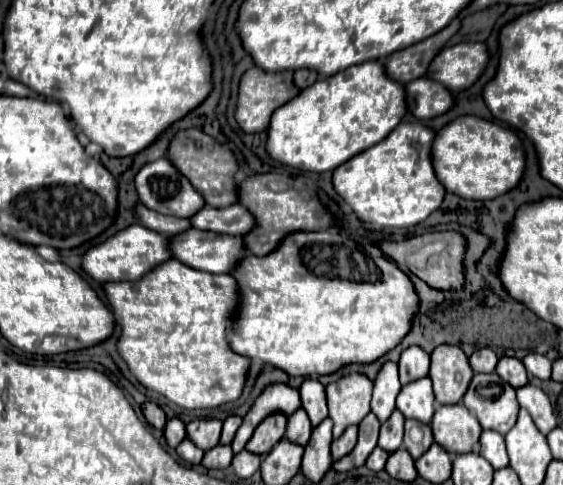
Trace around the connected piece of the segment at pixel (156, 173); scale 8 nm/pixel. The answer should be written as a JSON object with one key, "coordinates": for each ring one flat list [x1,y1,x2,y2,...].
{"coordinates":[[157,159,153,163,143,165,141,171,135,175,135,189,137,189,137,195,143,205,147,205,149,209,159,211,163,215,191,217,205,205,203,197,193,189,193,185,167,159]]}

